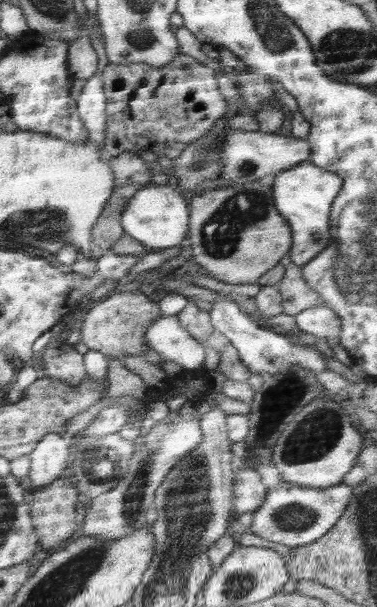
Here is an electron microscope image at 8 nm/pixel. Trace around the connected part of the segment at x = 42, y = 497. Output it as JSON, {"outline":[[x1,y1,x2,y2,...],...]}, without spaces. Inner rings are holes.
{"outline":[[70,478,56,479,54,482,32,490,30,512,33,512,34,528,41,536,42,549,59,548,75,534,76,490]]}

